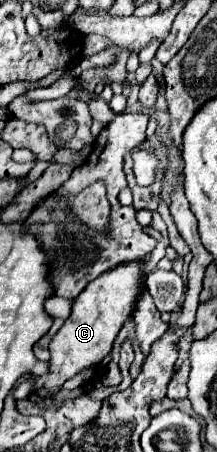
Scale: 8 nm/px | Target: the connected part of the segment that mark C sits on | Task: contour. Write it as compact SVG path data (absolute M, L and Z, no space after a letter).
M139 261L121 263L113 271L99 275L95 281L87 285L87 289L73 301L73 313L63 323L63 327L55 333L49 343L49 373L35 379L33 391L39 397L53 397L67 379L79 375L83 369L97 367L103 357L111 353L113 341L121 329L121 325L131 317L137 297L143 291L143 277Z

